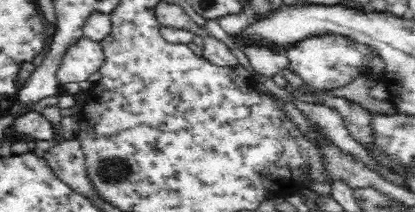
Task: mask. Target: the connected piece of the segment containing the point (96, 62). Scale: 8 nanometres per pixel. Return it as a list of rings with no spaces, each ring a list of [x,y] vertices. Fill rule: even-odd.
[[[81,38],[63,55],[57,71],[58,81],[63,85],[87,81],[90,75],[99,71],[104,62],[102,45],[92,39]]]

